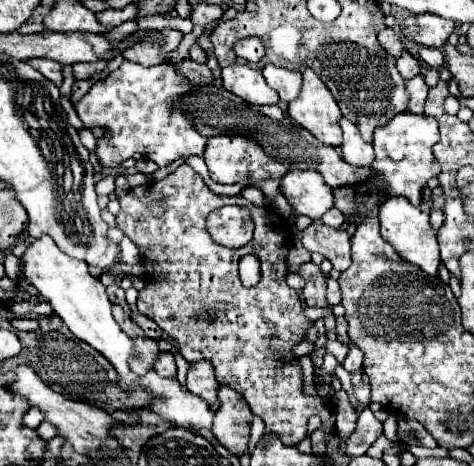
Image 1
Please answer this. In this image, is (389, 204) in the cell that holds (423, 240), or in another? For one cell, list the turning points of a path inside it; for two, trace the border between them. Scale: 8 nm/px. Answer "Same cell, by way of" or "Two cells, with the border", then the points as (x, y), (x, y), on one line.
Same cell, by way of (409, 225)

